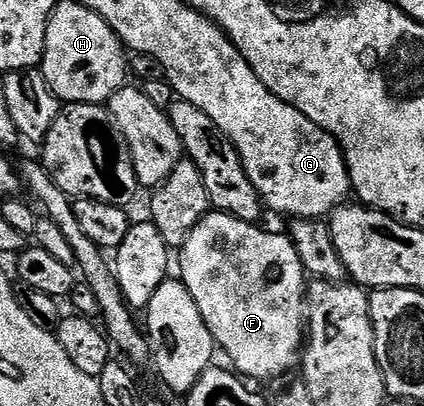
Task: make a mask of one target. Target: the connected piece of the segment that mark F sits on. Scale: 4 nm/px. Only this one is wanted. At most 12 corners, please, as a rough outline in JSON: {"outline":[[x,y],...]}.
{"outline":[[208,211],[178,275],[222,355],[271,380],[305,340],[290,235]]}

